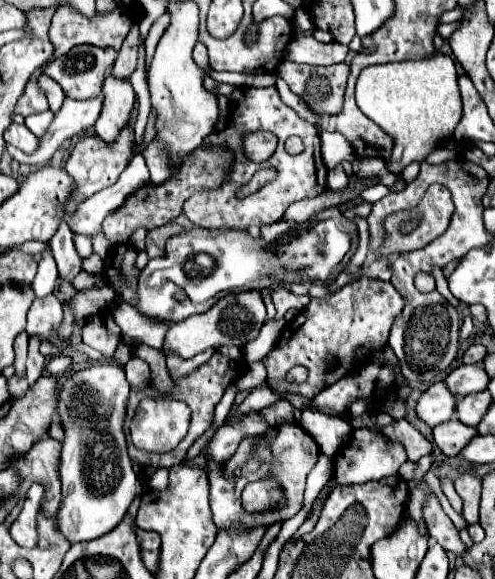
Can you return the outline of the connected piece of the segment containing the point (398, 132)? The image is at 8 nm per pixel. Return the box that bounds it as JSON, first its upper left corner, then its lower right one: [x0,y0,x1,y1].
[356,52,462,174]

